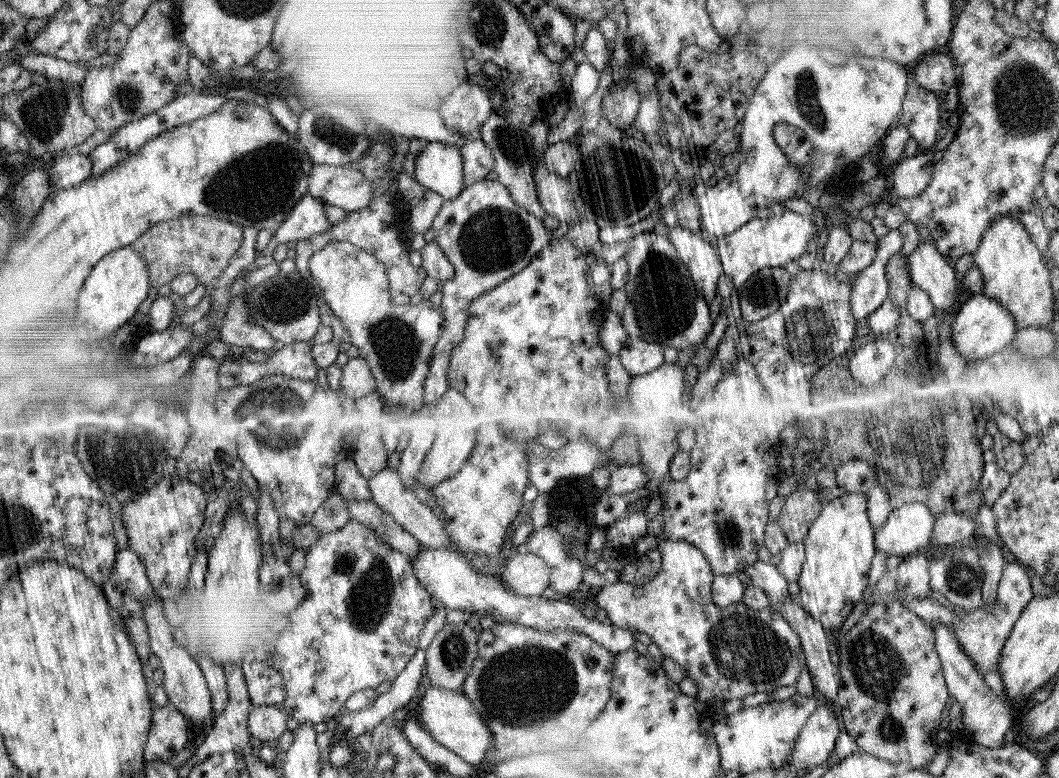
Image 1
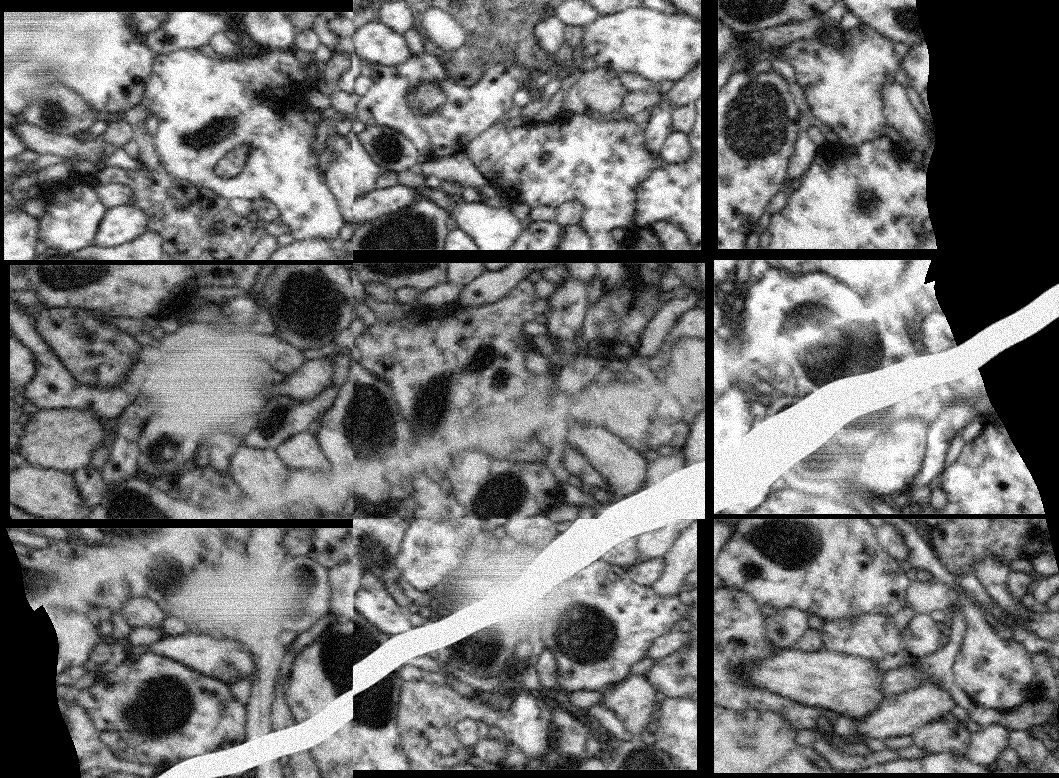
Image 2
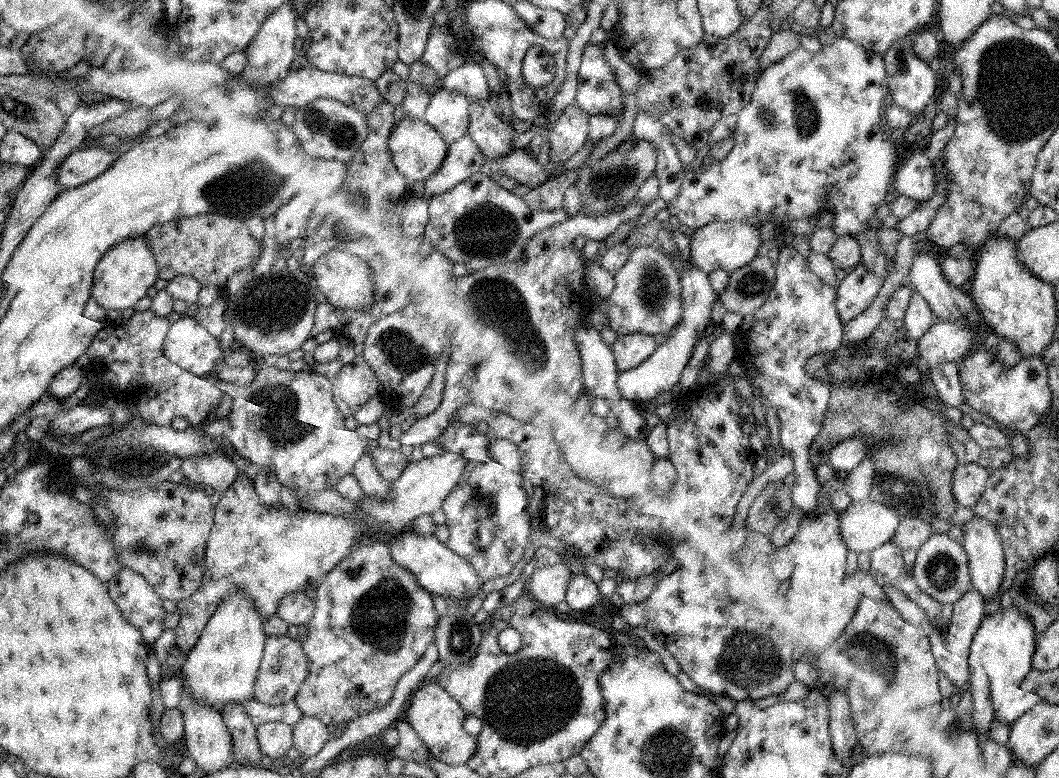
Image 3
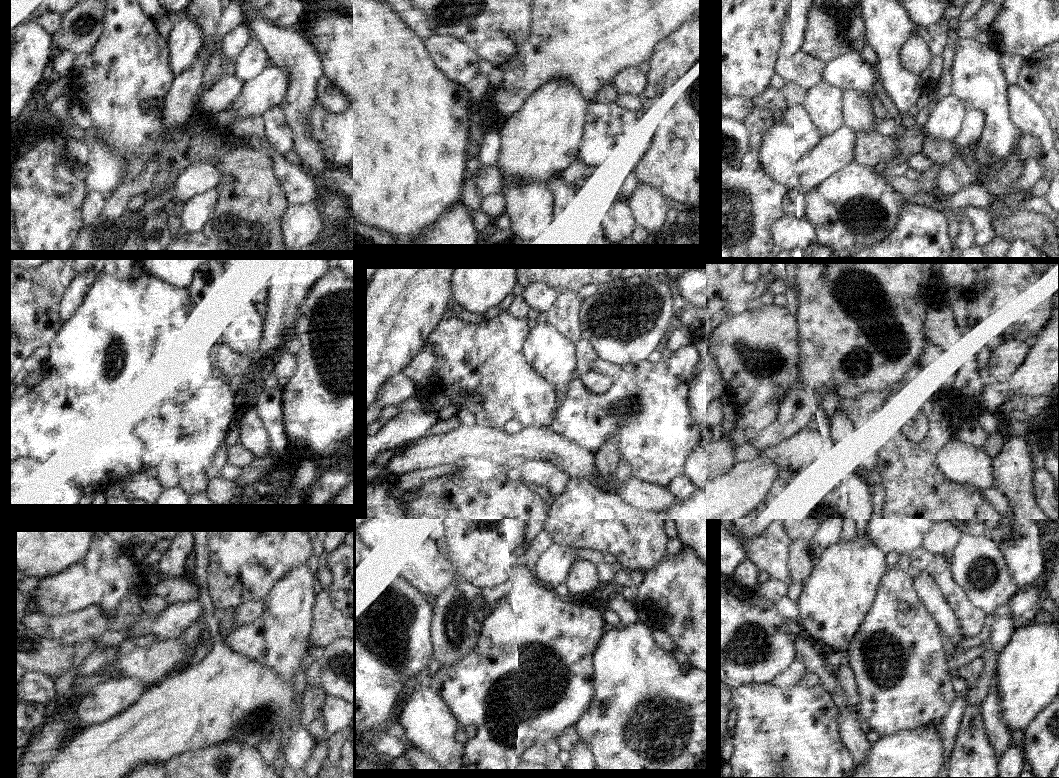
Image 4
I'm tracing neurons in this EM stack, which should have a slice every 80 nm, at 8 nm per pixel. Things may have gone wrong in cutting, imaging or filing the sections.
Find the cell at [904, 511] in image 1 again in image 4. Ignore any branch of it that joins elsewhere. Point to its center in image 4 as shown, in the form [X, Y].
[900, 529]

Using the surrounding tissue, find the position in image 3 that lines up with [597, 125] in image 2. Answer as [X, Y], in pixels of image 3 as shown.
[739, 499]

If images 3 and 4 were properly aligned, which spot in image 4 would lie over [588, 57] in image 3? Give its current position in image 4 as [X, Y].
[964, 44]

